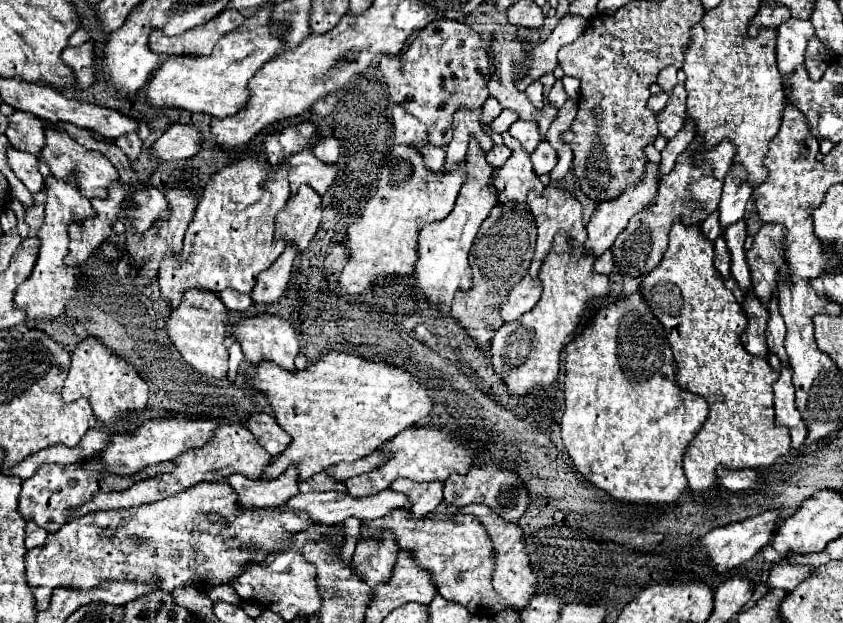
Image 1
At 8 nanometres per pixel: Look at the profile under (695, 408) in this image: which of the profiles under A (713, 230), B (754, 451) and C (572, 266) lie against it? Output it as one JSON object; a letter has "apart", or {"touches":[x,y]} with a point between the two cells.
{"A":"apart","B":{"touches":[676,381]},"C":{"touches":[577,333]}}

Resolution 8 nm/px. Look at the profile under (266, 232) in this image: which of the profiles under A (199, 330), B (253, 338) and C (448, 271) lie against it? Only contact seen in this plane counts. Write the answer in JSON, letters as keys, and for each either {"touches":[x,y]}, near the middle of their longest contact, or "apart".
{"A":{"touches":[197,290]},"B":"apart","C":"apart"}

